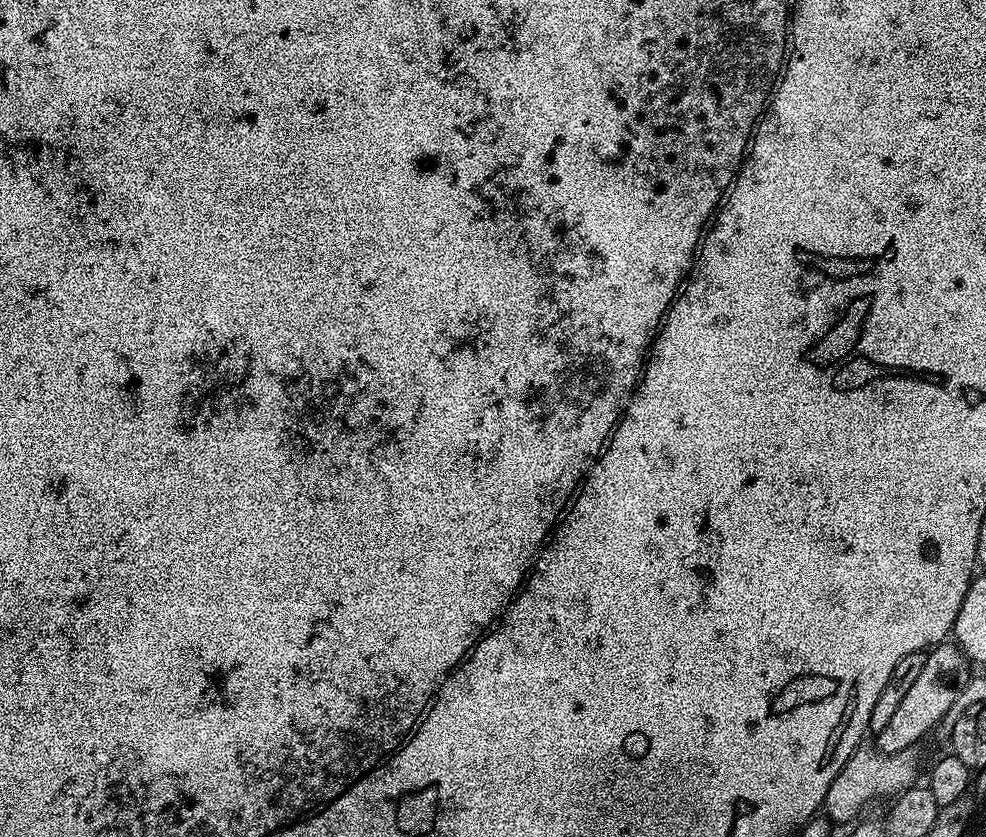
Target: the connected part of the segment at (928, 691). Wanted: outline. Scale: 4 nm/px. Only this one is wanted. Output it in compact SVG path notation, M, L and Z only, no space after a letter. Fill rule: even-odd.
M941 642L926 655L926 666L922 674L910 686L910 691L902 697L902 706L896 707L890 722L882 731L875 733L875 747L887 756L915 749L916 743L939 725L940 719L954 706L958 694L965 688L970 679L970 661L959 647L952 642Z

